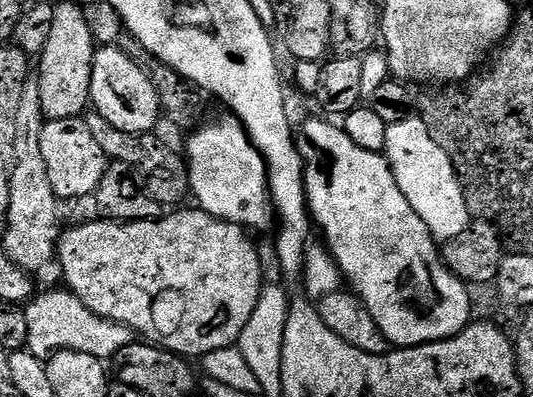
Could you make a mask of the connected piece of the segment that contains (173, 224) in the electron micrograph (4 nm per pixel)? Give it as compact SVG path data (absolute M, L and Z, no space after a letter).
M197 207L182 209L179 213L169 213L153 221L120 222L97 219L98 221L90 221L87 225L78 225L75 229L67 228L58 238L56 261L57 264L62 264L62 277L66 280L65 288L76 294L96 315L127 325L139 338L147 337L150 340L147 342L157 343L170 353L177 353L178 356L187 359L201 359L212 351L220 351L220 347L237 346L238 337L244 331L244 327L248 327L248 319L252 319L252 311L256 311L256 303L260 303L260 295L264 288L262 257L258 254L257 247L246 238L247 230L241 225L221 221L220 218L208 215Z

